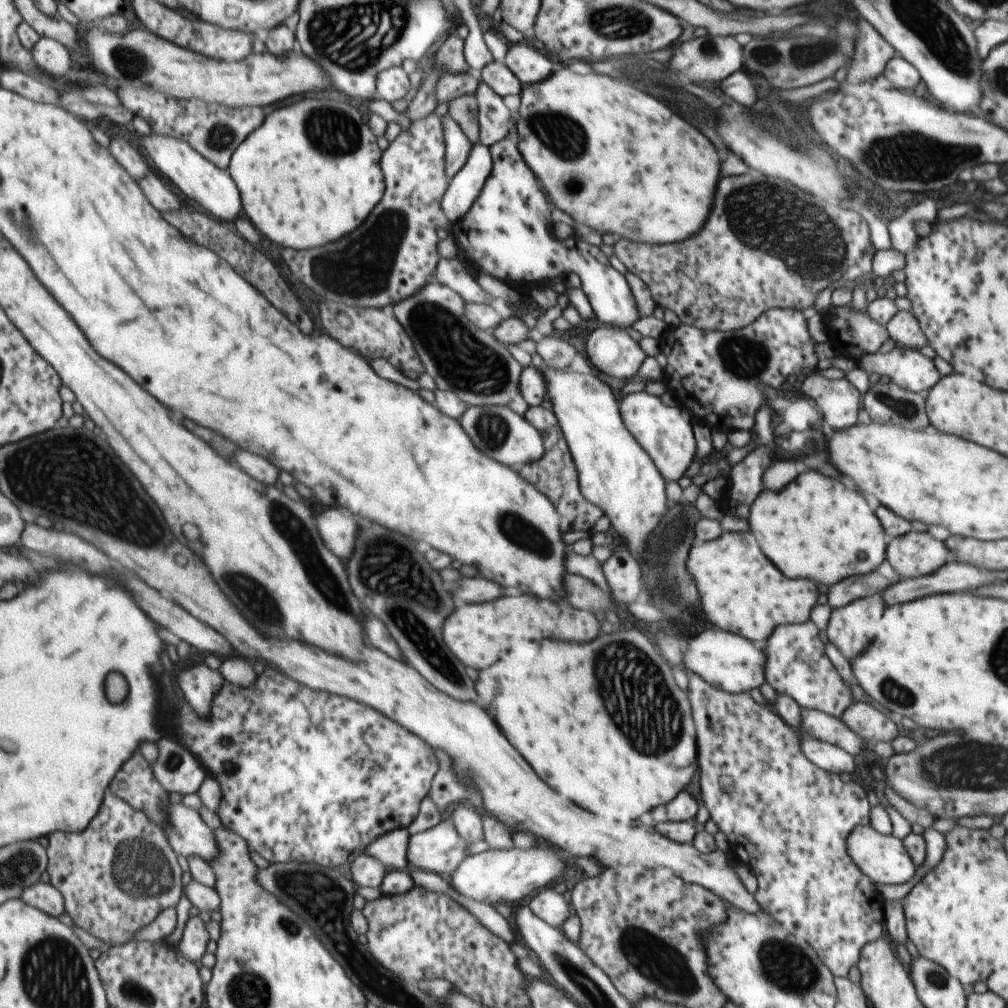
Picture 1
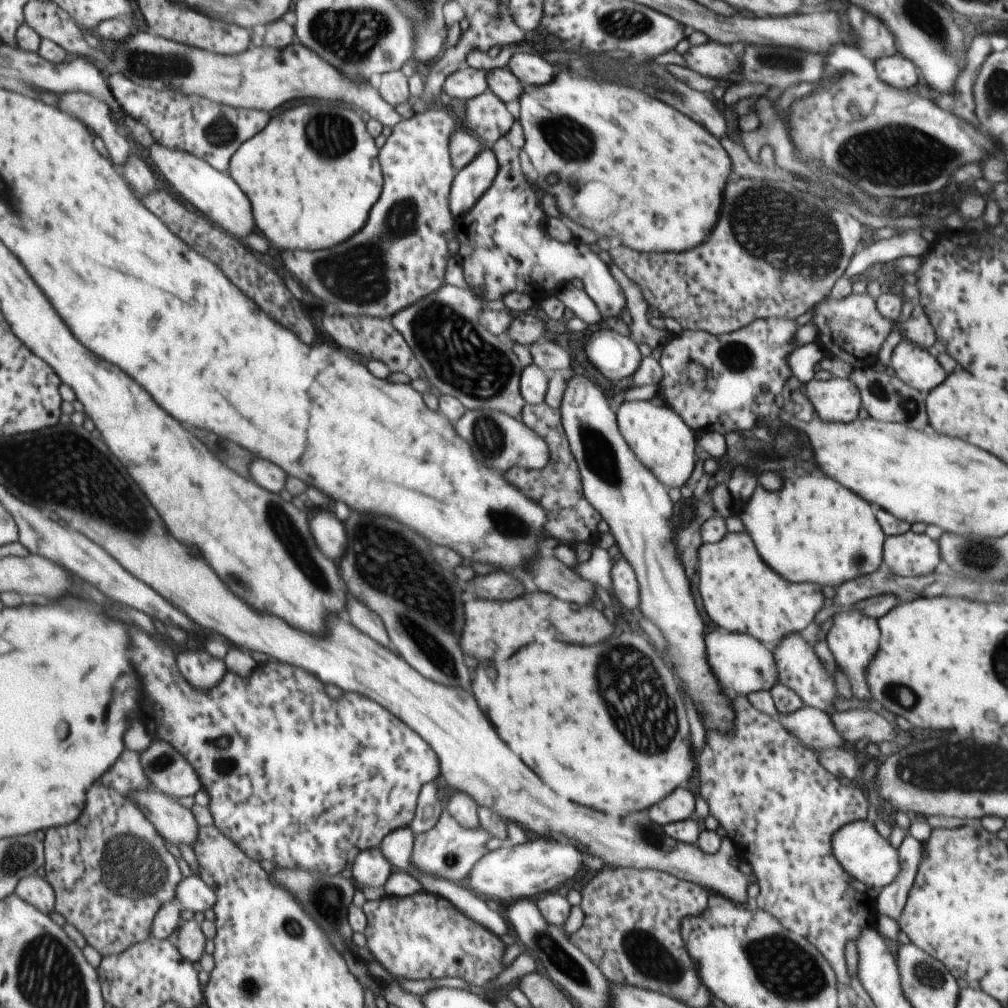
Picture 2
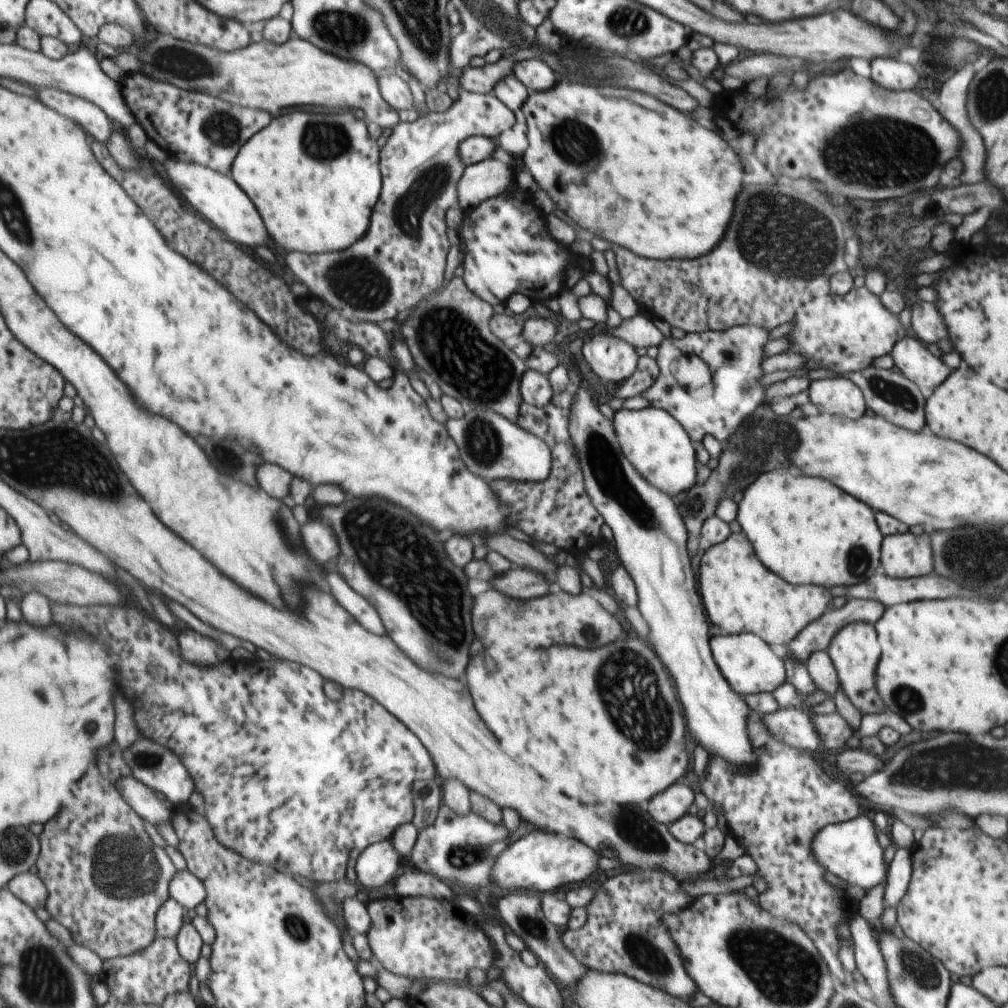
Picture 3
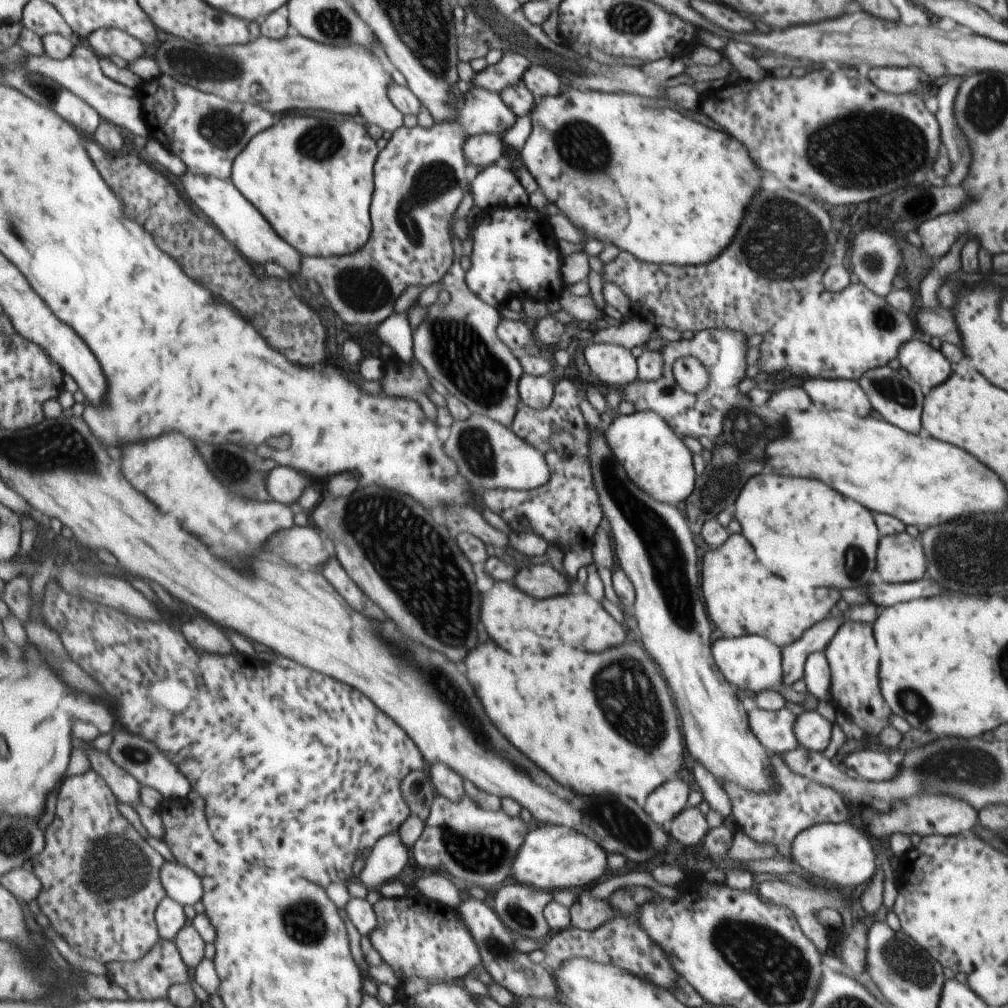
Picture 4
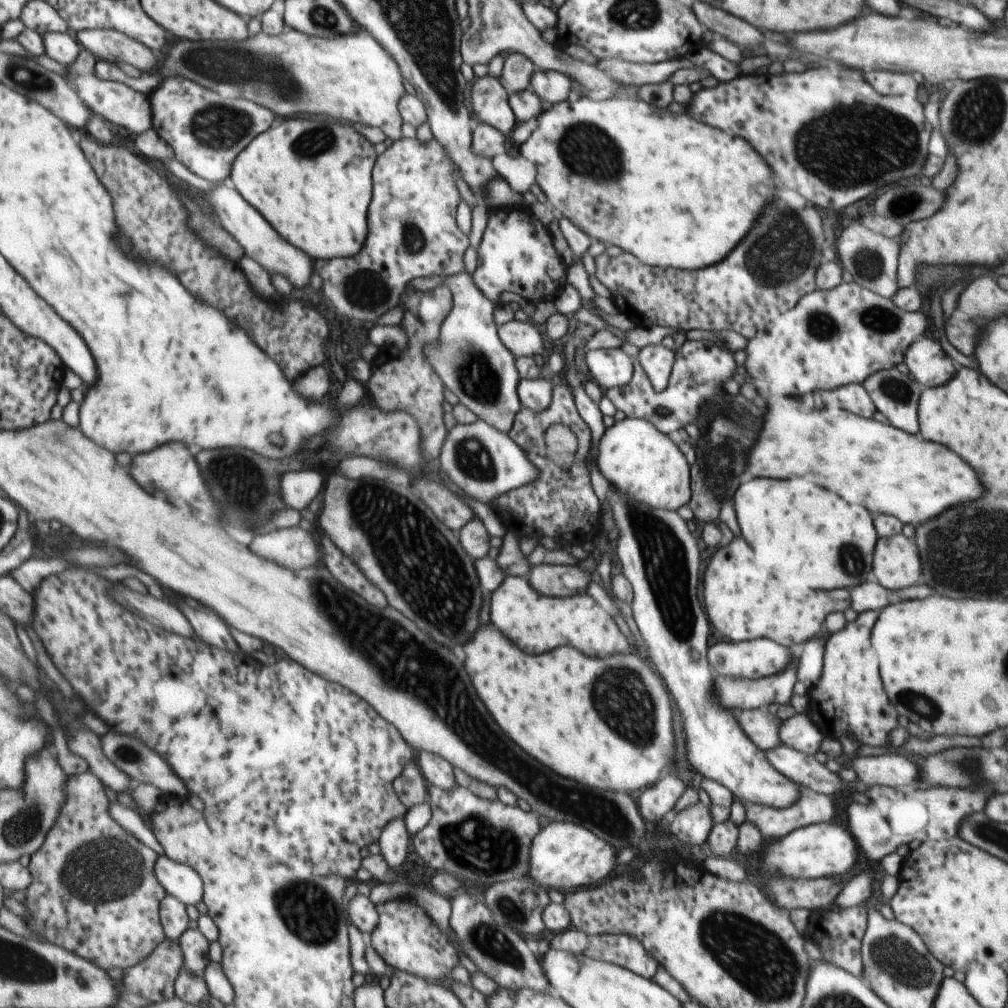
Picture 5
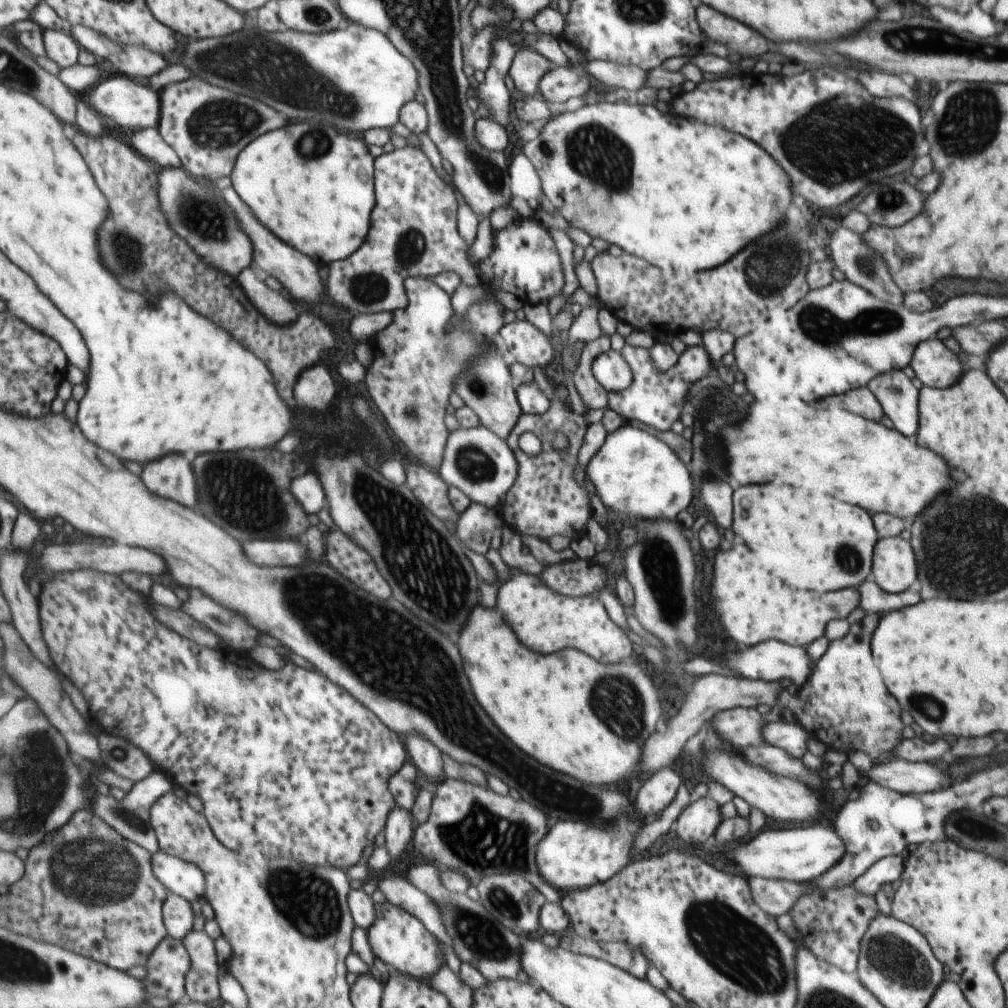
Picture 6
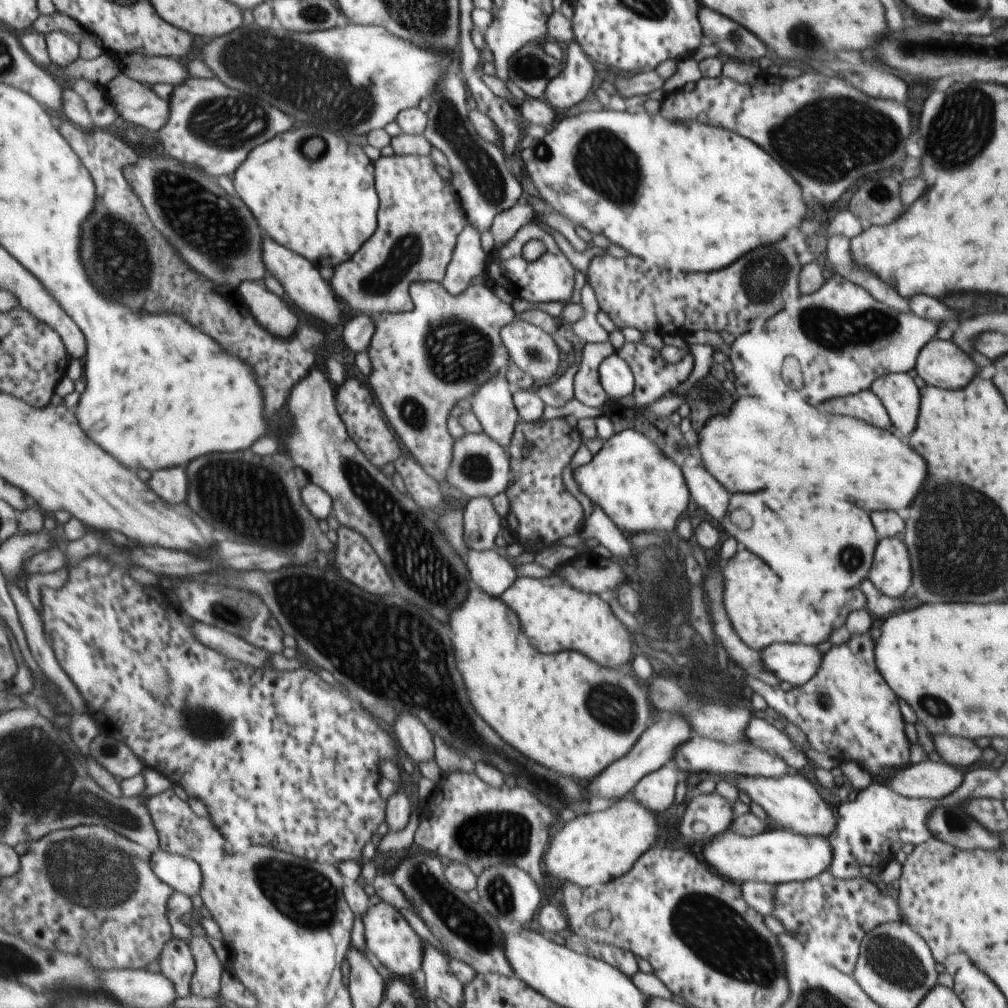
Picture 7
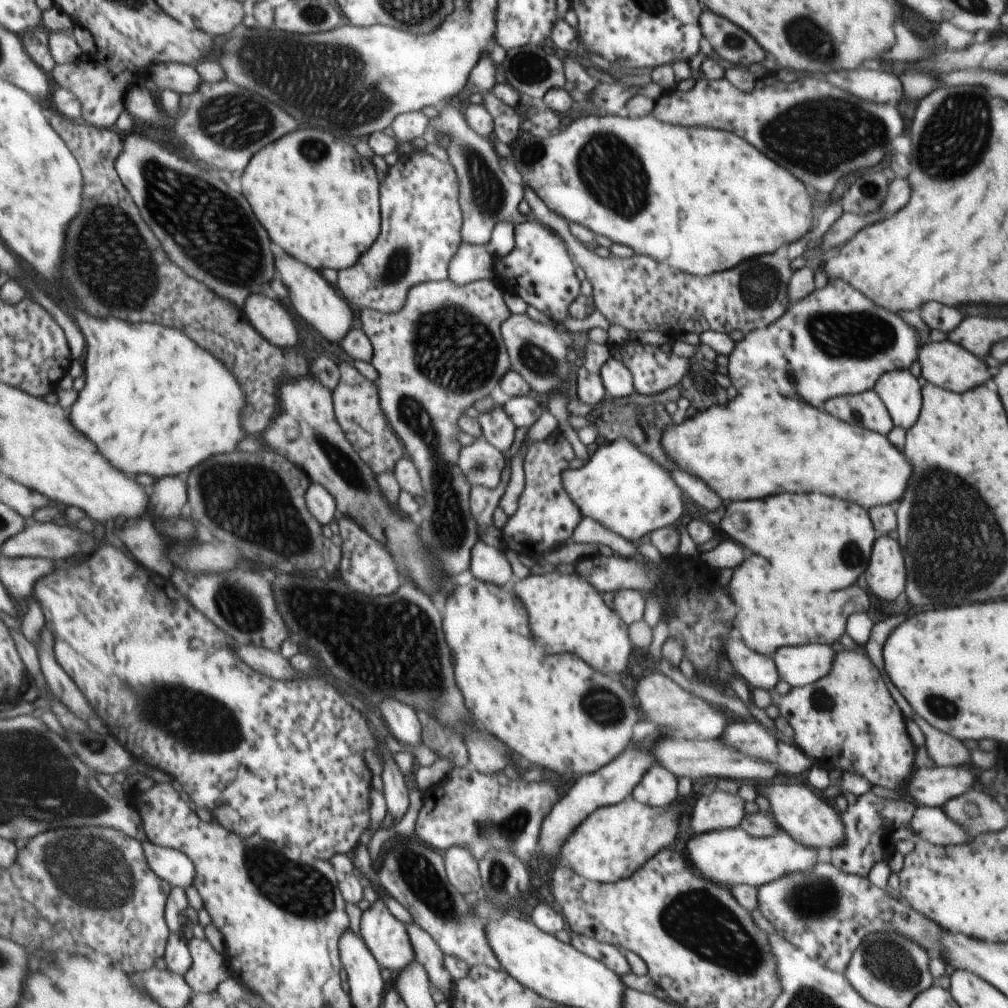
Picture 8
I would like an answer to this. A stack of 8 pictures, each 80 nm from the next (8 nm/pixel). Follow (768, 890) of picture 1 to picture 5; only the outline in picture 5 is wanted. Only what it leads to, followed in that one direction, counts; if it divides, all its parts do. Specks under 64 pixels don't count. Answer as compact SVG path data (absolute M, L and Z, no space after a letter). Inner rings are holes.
M795 784L797 792L799 792L799 800L787 808L769 808L763 804L753 804L749 800L740 800L744 808L745 820L753 822L757 826L757 830L766 840L781 840L783 836L787 836L789 832L793 832L799 828L807 827L815 823L830 822L833 818L833 801L825 794L813 792L807 786Z

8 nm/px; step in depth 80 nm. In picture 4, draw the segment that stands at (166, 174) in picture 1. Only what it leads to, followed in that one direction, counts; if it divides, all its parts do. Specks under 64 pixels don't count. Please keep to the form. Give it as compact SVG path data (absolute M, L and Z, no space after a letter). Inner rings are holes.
M187 170L181 182L191 203L213 221L226 240L239 250L241 256L247 256L249 260L253 260L255 264L259 262L261 266L275 263L290 274L301 271L303 256L273 230L273 226L265 220L265 216L248 201L231 179L222 180L215 176L203 176Z

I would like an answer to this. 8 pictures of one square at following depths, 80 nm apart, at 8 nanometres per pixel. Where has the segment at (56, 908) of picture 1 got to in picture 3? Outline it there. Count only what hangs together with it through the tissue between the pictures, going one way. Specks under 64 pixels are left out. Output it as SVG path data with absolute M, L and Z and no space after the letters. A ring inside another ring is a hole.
M35 870L18 874L10 880L7 888L19 897L19 900L26 901L33 908L44 907L49 896L45 881Z

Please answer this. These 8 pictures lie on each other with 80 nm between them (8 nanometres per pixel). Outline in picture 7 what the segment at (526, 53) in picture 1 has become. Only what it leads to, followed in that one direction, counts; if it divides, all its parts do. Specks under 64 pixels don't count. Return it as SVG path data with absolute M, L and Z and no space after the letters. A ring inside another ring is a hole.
M567 43L566 55L564 68L549 80L543 92L543 100L552 109L565 110L585 100L585 94L589 92L593 82L593 66L577 43Z

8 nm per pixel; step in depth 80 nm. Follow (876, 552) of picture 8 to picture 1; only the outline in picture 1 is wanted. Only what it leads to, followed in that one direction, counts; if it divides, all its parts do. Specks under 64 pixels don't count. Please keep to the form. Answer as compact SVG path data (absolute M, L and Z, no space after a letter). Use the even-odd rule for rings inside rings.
M911 531L891 539L887 544L886 559L903 579L930 575L954 560L943 541L923 532L913 534Z

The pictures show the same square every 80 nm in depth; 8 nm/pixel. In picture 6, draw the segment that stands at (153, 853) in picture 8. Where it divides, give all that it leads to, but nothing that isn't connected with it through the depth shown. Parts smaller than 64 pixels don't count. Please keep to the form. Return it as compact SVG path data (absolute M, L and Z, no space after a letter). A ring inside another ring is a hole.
M160 851L154 854L154 874L170 893L189 902L204 898L206 878L193 862Z

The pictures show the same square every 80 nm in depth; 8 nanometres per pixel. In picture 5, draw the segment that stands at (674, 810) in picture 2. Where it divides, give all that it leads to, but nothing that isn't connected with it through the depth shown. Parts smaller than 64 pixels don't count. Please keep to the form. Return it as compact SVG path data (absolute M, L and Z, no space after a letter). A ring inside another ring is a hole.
M667 774L659 784L653 784L651 788L645 788L639 796L635 796L635 802L639 813L647 824L656 824L665 814L673 811L674 805L683 794L683 782Z

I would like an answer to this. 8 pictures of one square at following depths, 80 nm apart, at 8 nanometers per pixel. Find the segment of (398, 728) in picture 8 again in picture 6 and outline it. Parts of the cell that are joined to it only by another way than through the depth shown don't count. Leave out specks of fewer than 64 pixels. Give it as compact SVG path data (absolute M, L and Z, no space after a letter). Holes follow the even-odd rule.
M411 734L403 739L406 742L407 752L410 753L413 763L421 771L422 776L433 778L437 780L437 783L441 783L447 779L447 772L445 772L445 760L443 760L443 754L436 748L427 742L425 736L421 734Z

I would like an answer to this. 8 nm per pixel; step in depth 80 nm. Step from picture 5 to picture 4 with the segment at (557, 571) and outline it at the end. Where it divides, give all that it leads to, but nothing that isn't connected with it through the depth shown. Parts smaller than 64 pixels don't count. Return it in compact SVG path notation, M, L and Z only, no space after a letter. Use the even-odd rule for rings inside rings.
M533 564L521 568L513 582L517 588L523 588L523 593L527 592L535 598L550 598L573 591L570 580L555 572L549 564Z

